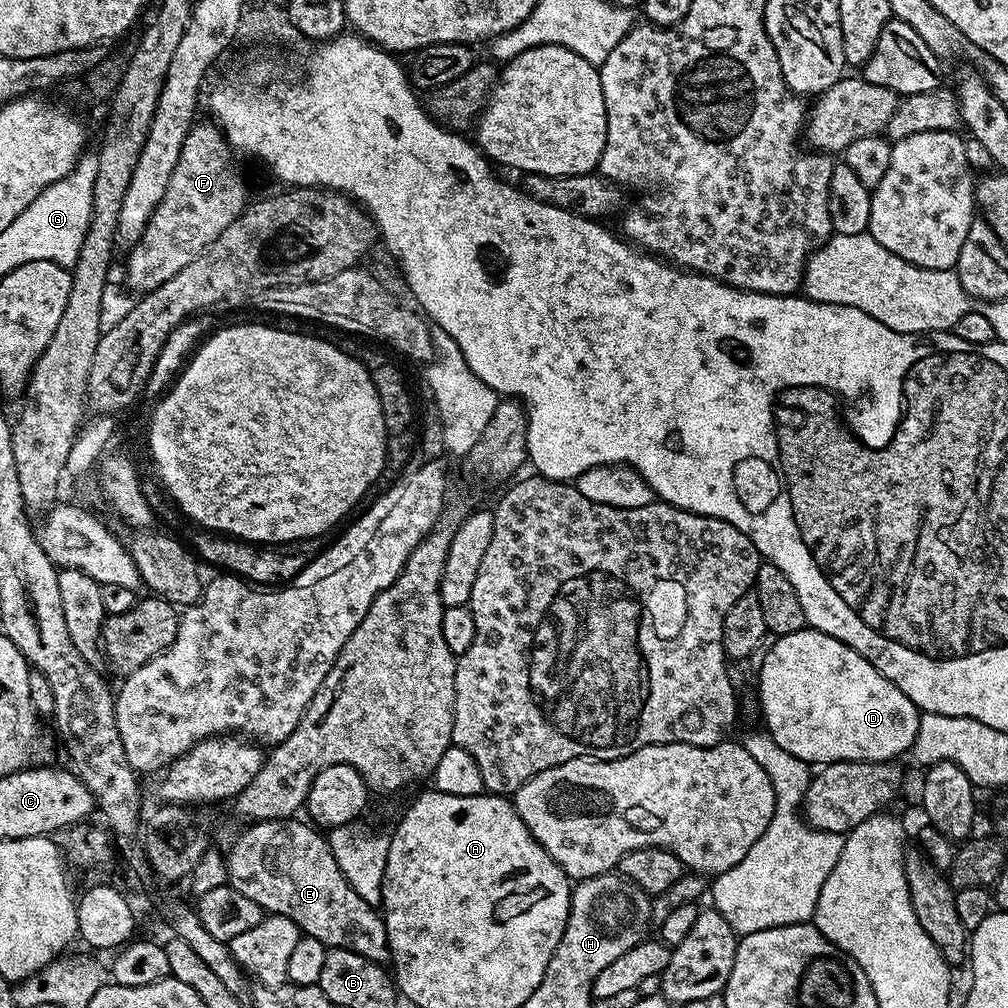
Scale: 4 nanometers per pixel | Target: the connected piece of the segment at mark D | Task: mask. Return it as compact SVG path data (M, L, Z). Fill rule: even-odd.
M807 626L794 634L777 636L771 642L773 643L772 649L765 654L764 661L760 664L760 712L764 715L763 727L774 738L774 742L778 742L778 746L782 746L782 750L794 754L794 758L806 761L809 766L823 766L839 760L895 761L900 758L896 756L902 755L903 752L905 755L911 749L914 734L918 734L918 722L922 715L920 709L914 706L914 702L910 702L910 698L906 698L906 694L902 694L902 690L898 690L898 686L894 686L894 682L887 680L876 665L871 664L866 658L862 658L862 654L858 654L858 650L846 646L841 640L830 634Z

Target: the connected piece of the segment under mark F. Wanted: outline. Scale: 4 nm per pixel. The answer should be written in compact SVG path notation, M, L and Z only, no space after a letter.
M193 123L188 129L182 142L180 157L174 166L174 174L170 174L170 186L166 186L166 194L162 194L162 200L158 202L146 230L142 230L140 240L127 249L128 269L124 276L130 287L137 288L137 293L143 294L162 286L162 282L174 278L174 274L178 274L182 266L190 266L190 262L194 262L198 254L205 252L214 238L218 238L218 234L222 234L222 230L226 230L226 226L230 226L230 222L234 222L234 218L238 218L249 203L248 188L232 165L232 145L215 123L200 123Z

